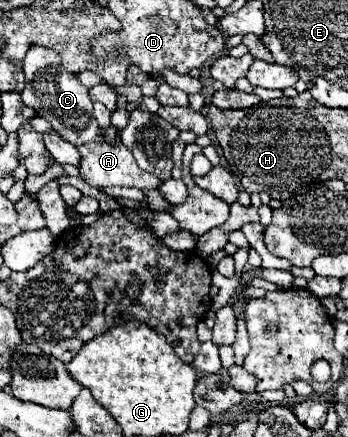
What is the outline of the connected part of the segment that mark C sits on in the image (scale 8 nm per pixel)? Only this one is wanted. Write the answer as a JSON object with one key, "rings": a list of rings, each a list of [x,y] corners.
{"rings":[[[32,45],[24,57],[24,77],[26,87],[20,93],[22,101],[36,109],[38,117],[44,117],[52,127],[72,145],[84,145],[98,137],[100,127],[96,125],[96,117],[92,113],[92,101],[88,97],[88,87],[84,87],[76,75],[66,73],[62,67],[60,55],[52,49],[44,49],[42,45]]]}

